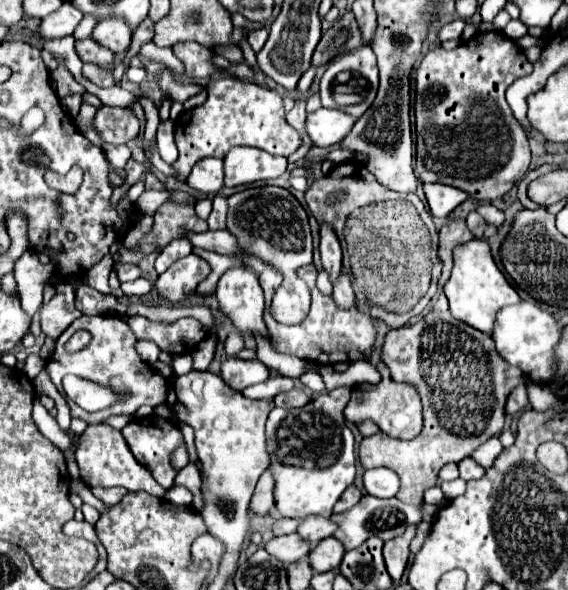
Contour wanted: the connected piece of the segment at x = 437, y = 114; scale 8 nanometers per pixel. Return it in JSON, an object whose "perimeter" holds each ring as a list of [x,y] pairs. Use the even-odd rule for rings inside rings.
{"perimeter":[[[480,31],[452,51],[432,49],[422,59],[416,75],[416,175],[420,181],[452,185],[482,201],[506,195],[528,171],[530,145],[504,93],[518,77],[530,73],[530,61],[524,51],[500,31]]]}

